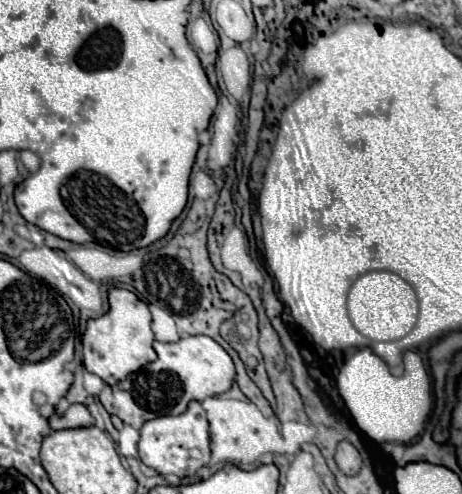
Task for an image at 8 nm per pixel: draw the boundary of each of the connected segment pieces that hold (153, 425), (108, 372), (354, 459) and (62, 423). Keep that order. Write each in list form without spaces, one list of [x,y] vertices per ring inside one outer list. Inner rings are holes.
[[[191,401],[187,411],[173,417],[173,415],[163,415],[157,419],[147,421],[141,427],[141,439],[137,443],[139,449],[139,459],[155,469],[159,475],[177,475],[177,477],[187,477],[193,475],[197,469],[209,463],[209,421],[205,417],[205,411],[199,401]],[[193,449],[199,449],[201,453],[193,455]]]
[[[127,289],[109,291],[109,313],[103,317],[87,321],[87,331],[83,335],[83,363],[85,369],[99,375],[105,383],[115,385],[123,381],[129,373],[139,371],[143,365],[157,359],[151,343],[155,341],[151,331],[149,307],[137,299],[135,293]]]
[[[341,441],[337,445],[337,453],[335,453],[335,461],[339,465],[339,469],[345,475],[357,475],[361,469],[361,455],[359,451],[349,443],[349,441]]]
[[[81,403],[71,405],[63,415],[53,415],[49,419],[51,429],[77,429],[77,427],[91,427],[95,423],[93,415],[89,413],[89,409]]]

